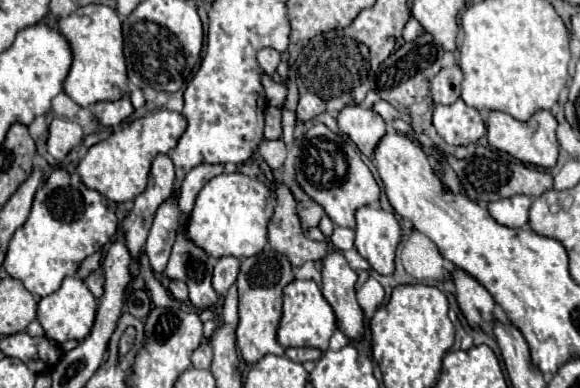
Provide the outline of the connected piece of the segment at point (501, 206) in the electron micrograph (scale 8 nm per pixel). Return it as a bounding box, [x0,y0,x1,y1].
[487,196,531,228]

